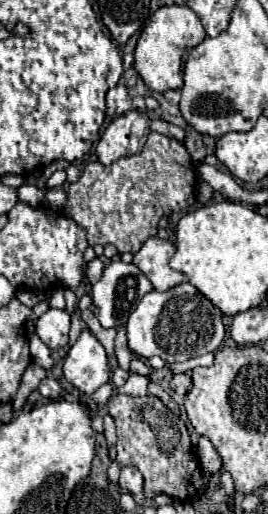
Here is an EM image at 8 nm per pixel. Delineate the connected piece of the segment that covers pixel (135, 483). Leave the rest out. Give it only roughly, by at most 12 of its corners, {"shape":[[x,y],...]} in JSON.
{"shape":[[135,467],[121,469],[119,487],[131,495],[143,491],[143,475]]}

